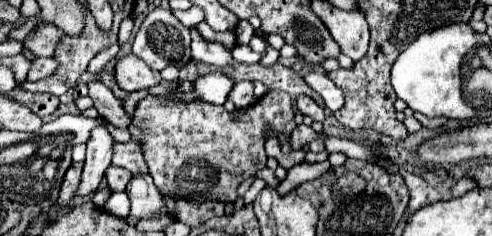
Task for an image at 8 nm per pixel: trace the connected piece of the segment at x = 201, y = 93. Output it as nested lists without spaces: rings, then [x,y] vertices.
[[[212,71],[210,75],[204,75],[194,81],[194,91],[190,95],[176,95],[176,91],[172,91],[166,97],[168,99],[172,99],[172,97],[176,97],[176,99],[202,99],[202,101],[208,101],[214,105],[224,105],[232,85],[234,85],[234,79],[230,75],[220,73],[220,71]]]

